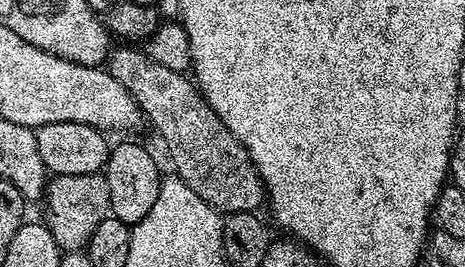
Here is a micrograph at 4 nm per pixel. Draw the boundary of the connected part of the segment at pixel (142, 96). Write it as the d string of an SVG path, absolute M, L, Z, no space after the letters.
M120 46L124 48L116 47L109 53L109 58L106 62L106 67L108 72L112 77L118 78L120 82L122 82L122 86L125 86L126 90L131 92L131 96L138 102L140 108L144 112L145 117L149 120L149 123L153 124L156 128L157 132L160 134L169 154L170 160L174 166L173 171L175 175L180 176L184 182L186 182L187 186L189 186L190 190L194 192L194 194L198 194L200 198L212 208L215 208L216 211L227 214L230 212L251 212L255 211L258 208L258 204L262 204L264 200L264 187L260 180L260 175L258 175L256 168L253 166L253 162L248 156L248 150L244 144L238 142L238 140L234 137L234 134L230 133L230 130L227 130L225 123L222 122L220 118L217 116L217 112L205 101L205 98L199 92L197 85L185 74L182 72L171 70L168 66L163 66L160 62L155 62L154 59L150 58L147 54L147 51L143 49L136 49L139 47L136 46Z

